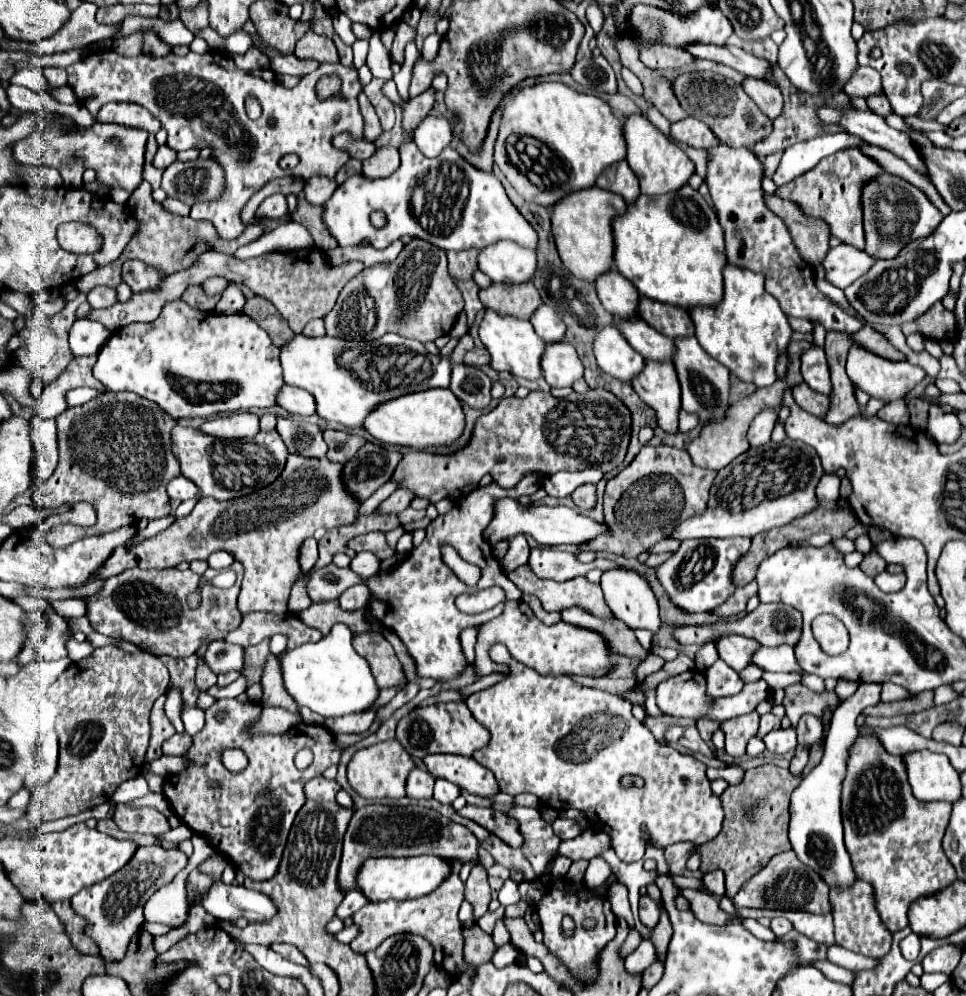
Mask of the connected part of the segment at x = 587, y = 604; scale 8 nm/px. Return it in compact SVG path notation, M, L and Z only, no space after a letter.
M522 565L508 573L508 579L522 591L538 597L546 611L562 611L564 607L578 605L594 615L612 615L604 601L602 589L598 583L588 581L586 577L574 577L562 583L540 579L532 573L528 565Z

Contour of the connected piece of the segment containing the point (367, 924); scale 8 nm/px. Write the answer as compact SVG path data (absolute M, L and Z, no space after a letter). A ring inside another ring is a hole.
M450 859L450 875L444 879L444 883L434 889L430 895L424 895L420 899L410 901L384 901L384 903L368 903L360 911L352 915L354 925L358 927L358 935L352 939L350 947L356 953L368 953L376 949L386 937L396 933L416 933L426 937L436 953L434 961L438 967L448 971L452 977L460 977L468 971L468 965L464 961L462 953L462 925L458 921L458 909L464 899L464 883L460 881L460 869L462 863L458 859Z

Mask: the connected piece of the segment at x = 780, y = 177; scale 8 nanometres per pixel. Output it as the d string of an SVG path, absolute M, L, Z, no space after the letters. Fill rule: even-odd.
M834 133L834 135L818 135L812 141L790 145L784 151L782 163L776 169L772 179L778 187L786 185L792 179L796 179L798 175L816 167L820 159L824 159L840 149L846 149L846 147L858 147L860 141L862 139L856 139L854 135L848 135L848 133Z

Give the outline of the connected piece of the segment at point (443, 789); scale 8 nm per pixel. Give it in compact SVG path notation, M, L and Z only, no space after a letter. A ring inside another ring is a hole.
M436 779L436 785L434 785L434 799L438 799L440 803L444 805L450 805L458 795L460 795L460 787L454 785L454 783L448 783L446 779Z

